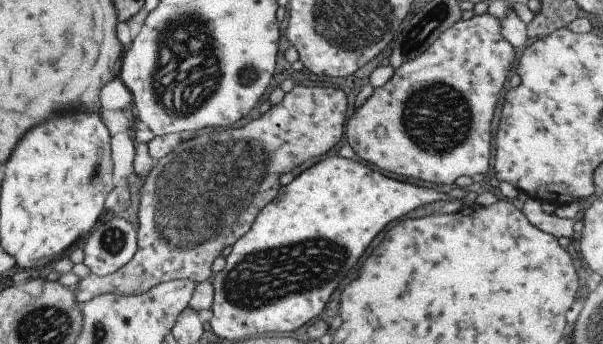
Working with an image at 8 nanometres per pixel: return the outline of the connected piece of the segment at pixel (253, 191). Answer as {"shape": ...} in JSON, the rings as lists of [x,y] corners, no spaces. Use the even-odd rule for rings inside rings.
{"shape":[[[301,84],[295,86],[281,104],[271,106],[267,114],[253,116],[247,124],[237,128],[213,130],[207,134],[197,134],[197,138],[183,142],[173,154],[163,158],[149,180],[155,186],[147,186],[141,190],[141,214],[139,214],[139,252],[137,256],[123,266],[123,270],[101,278],[89,274],[81,280],[75,290],[79,304],[87,304],[103,294],[121,294],[121,296],[137,296],[145,294],[151,288],[175,282],[175,280],[195,280],[199,284],[213,280],[213,262],[221,256],[227,246],[235,246],[243,236],[247,236],[259,214],[273,204],[283,192],[281,176],[293,172],[301,164],[325,156],[335,144],[341,140],[343,122],[345,122],[347,102],[345,94],[339,88],[329,84]]]}

